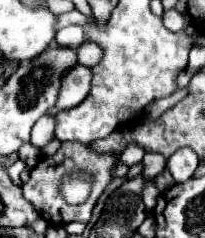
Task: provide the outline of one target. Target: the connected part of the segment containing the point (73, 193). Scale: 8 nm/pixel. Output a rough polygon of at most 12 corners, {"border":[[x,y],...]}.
{"border":[[90,177],[64,179],[66,201],[80,203],[90,193]]}

